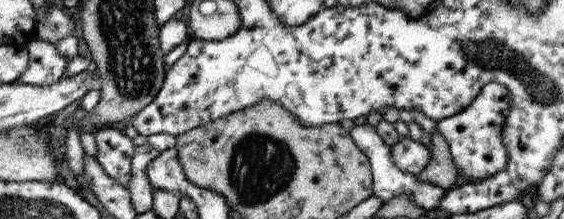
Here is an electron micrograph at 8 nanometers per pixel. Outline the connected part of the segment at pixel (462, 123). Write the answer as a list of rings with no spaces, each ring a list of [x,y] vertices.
[[[490,82],[477,99],[458,115],[437,122],[437,130],[448,143],[455,167],[468,178],[485,179],[508,166],[508,153],[503,143],[504,126],[509,116],[512,97],[504,85]]]

